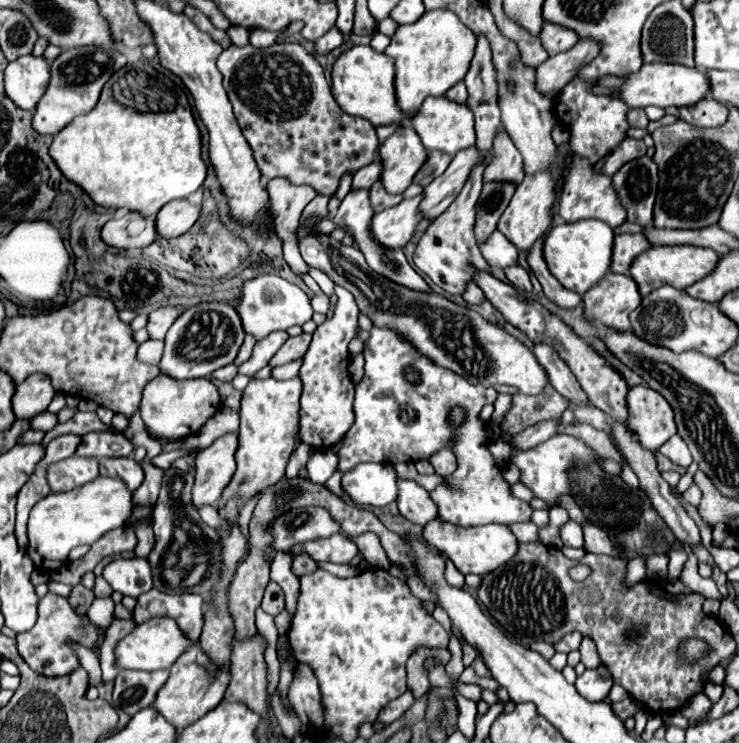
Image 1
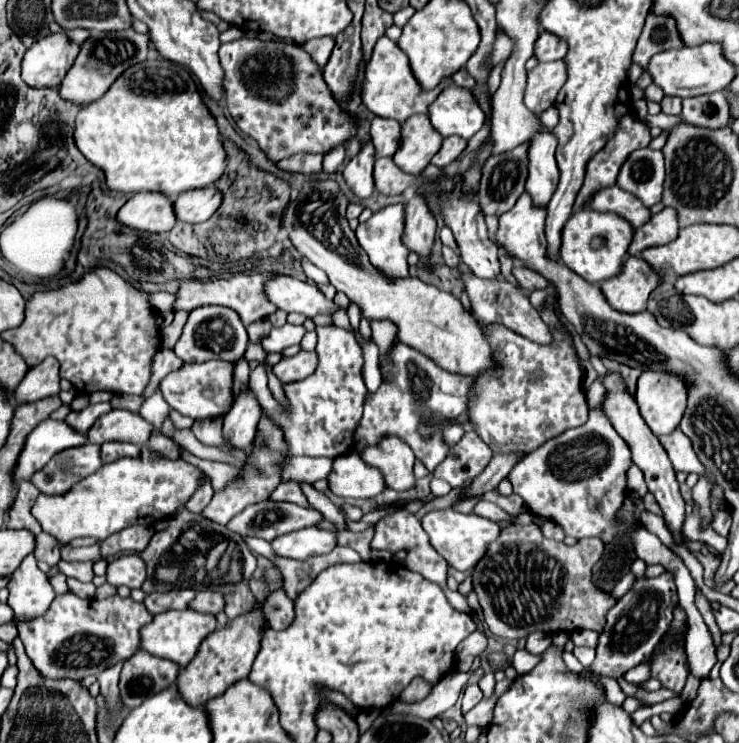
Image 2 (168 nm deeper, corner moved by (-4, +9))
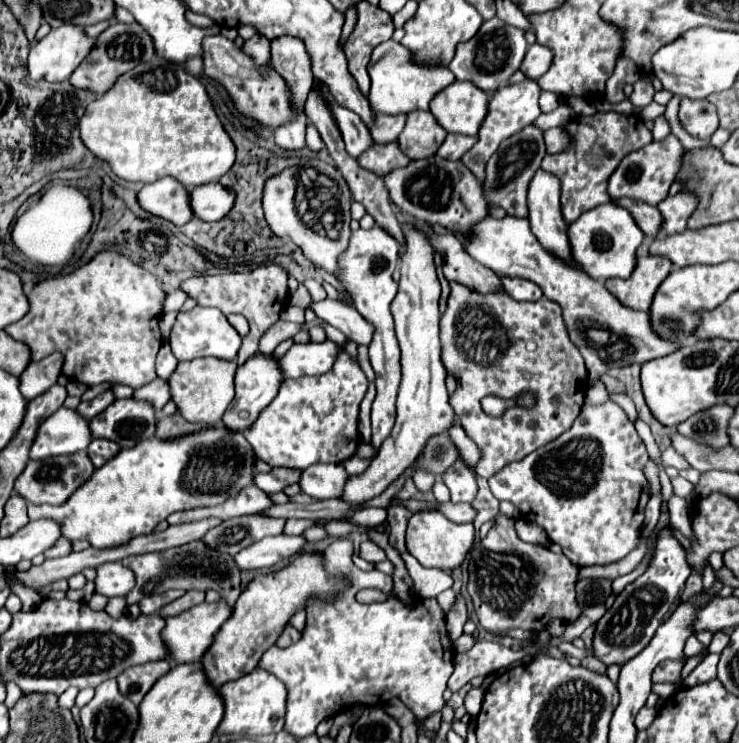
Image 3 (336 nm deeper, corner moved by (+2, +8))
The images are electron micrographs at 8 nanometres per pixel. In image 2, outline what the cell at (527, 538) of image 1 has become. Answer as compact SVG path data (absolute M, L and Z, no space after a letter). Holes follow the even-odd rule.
M479 500L479 502L475 504L475 508L473 508L473 514L483 516L483 518L489 518L489 520L493 520L493 522L501 522L501 520L513 520L513 516L511 516L511 514L503 512L503 510L501 510L497 504L487 502L487 500Z

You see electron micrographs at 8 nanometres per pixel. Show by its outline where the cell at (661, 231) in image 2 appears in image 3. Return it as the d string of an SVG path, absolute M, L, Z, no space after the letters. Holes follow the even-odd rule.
M677 193L673 197L663 199L657 207L663 213L663 229L661 235L675 235L687 227L687 217L693 213L697 205L697 197L693 193Z

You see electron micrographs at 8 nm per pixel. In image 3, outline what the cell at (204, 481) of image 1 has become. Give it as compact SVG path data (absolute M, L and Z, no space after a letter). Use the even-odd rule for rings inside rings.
M255 355L255 357L251 357L251 361L247 361L245 365L241 365L237 369L237 375L235 375L235 399L231 401L231 405L227 407L227 411L223 415L223 425L227 429L231 429L231 431L243 431L249 425L253 425L259 411L267 403L271 403L271 399L275 397L281 381L283 381L283 373L279 369L279 363L271 355Z

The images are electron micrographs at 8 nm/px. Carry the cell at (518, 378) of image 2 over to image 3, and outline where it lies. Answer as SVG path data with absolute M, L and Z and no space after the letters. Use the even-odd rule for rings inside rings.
M451 283L447 311L441 317L441 345L443 365L459 381L449 403L467 437L481 449L475 473L485 479L565 433L585 403L587 369L579 349L571 345L555 301L543 297L535 303L523 303L505 293L479 295ZM491 393L509 399L533 393L537 399L533 407L513 405L503 417L493 419L481 411L479 403Z

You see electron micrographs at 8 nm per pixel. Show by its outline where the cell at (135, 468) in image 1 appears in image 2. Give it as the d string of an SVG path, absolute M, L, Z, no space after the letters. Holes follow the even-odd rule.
M105 442L101 444L101 460L103 462L115 462L119 458L135 458L139 456L139 448L129 442Z

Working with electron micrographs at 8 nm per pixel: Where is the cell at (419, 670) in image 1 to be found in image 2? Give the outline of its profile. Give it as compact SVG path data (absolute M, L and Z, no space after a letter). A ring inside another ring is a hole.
M413 680L413 684L409 684L409 688L405 688L405 692L401 692L399 700L405 704L417 704L421 702L427 694L431 692L431 686L423 680Z

